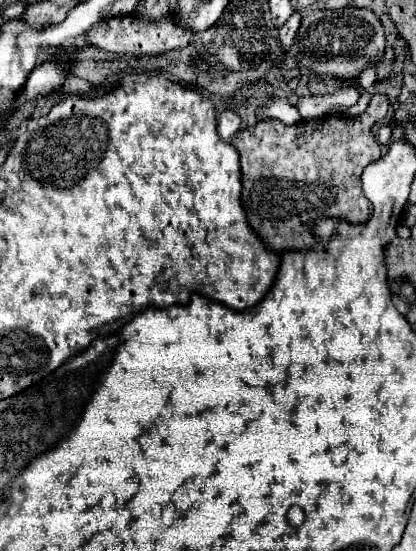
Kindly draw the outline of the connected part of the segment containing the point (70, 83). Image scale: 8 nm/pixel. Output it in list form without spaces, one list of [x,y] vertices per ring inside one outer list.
[[[68,77],[62,85],[62,93],[76,93],[76,95],[88,95],[92,91],[92,85],[86,83],[80,77]]]

